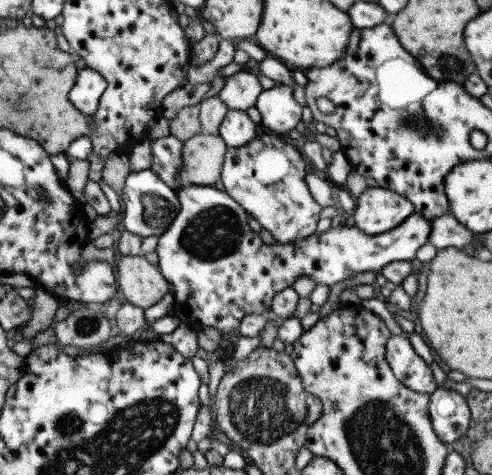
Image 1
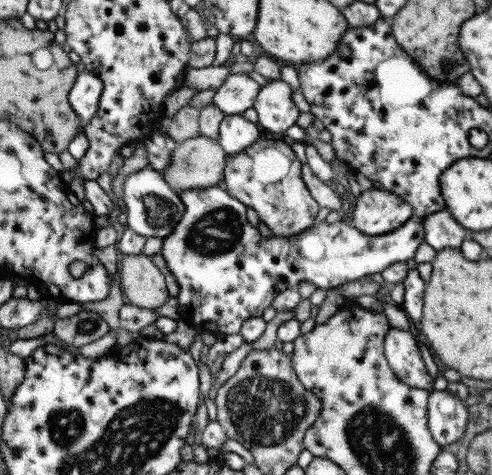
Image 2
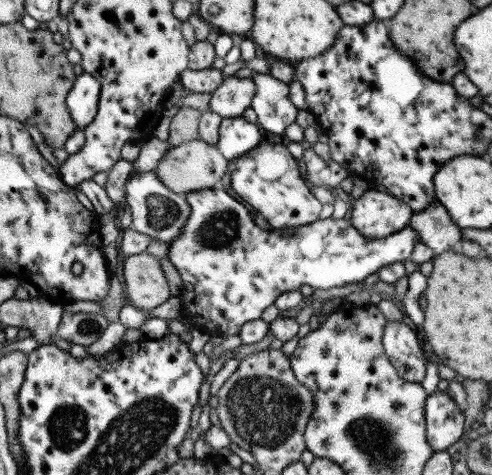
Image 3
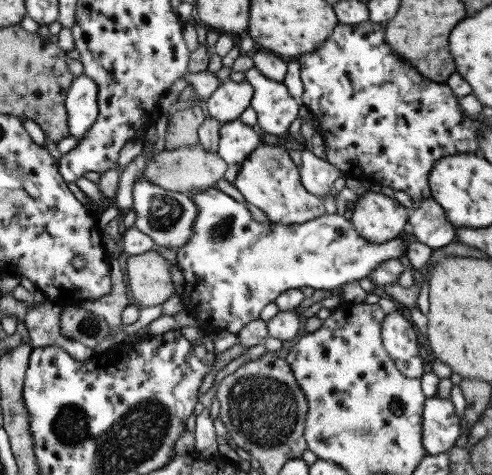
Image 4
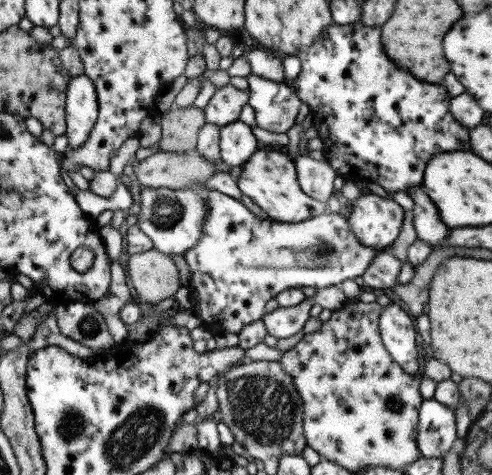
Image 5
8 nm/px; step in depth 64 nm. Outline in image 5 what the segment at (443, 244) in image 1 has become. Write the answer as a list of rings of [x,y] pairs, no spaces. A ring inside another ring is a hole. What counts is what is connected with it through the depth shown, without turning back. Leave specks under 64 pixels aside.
[[[411,186],[409,190],[405,190],[411,200],[413,200],[413,228],[415,228],[415,234],[419,240],[427,242],[429,246],[439,246],[447,240],[449,236],[449,226],[445,226],[441,222],[441,216],[439,216],[439,210],[437,206],[433,204],[433,200],[425,194],[423,188],[419,186]]]

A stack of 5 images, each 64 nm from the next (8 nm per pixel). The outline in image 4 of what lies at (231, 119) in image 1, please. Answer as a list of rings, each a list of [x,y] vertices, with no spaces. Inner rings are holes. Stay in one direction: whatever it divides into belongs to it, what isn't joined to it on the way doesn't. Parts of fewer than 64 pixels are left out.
[[[241,120],[223,124],[221,128],[221,148],[219,156],[229,164],[243,164],[255,150],[263,144],[261,132],[257,126],[249,126]]]

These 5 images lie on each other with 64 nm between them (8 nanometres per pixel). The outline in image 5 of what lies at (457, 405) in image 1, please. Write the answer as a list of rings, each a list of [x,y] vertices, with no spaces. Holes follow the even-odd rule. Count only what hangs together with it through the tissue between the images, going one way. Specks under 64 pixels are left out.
[[[433,398],[421,402],[417,428],[417,450],[421,454],[419,458],[445,458],[457,440],[455,412]]]

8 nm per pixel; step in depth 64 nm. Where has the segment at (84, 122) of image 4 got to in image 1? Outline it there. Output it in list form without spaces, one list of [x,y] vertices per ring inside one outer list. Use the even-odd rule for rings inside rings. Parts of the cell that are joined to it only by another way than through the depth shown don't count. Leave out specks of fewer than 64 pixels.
[[[83,68],[79,70],[75,90],[71,92],[71,102],[75,102],[75,106],[81,108],[87,116],[95,116],[101,108],[101,100],[107,88],[109,82],[99,72],[91,68]]]

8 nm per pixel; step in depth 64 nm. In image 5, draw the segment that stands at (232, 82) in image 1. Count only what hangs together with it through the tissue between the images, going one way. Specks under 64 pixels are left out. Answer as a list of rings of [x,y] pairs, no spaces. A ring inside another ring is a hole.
[[[235,86],[219,88],[209,106],[205,108],[209,124],[219,124],[221,128],[231,126],[239,120],[241,110],[251,102],[251,90],[239,90]]]

